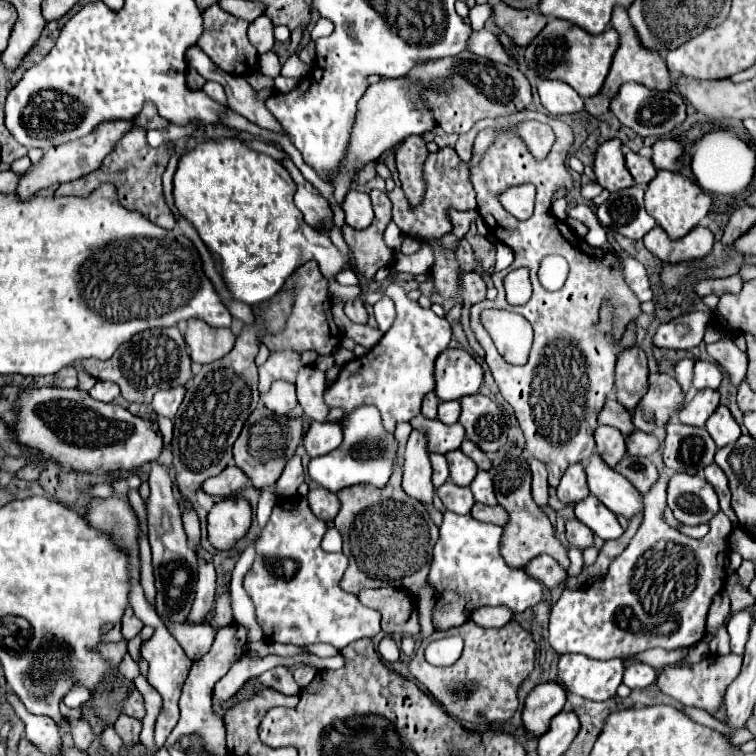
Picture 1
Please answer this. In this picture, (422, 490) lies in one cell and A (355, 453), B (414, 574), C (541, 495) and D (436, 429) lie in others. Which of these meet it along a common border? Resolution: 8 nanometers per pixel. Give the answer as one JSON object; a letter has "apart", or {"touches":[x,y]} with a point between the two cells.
{"A":{"touches":[402,455]},"B":{"touches":[403,489]},"C":"apart","D":{"touches":[425,438]}}

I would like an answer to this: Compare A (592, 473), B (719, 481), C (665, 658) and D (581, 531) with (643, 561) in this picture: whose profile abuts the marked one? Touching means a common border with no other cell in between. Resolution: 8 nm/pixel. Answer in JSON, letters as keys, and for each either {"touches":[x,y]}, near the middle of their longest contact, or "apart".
{"A":{"touches":[643,503]},"B":{"touches":[727,517]},"C":{"touches":[661,648]},"D":"apart"}

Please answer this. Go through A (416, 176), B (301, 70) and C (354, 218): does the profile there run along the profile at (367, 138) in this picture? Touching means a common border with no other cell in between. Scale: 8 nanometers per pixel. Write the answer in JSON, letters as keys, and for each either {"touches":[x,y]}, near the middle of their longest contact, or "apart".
{"A":{"touches":[409,136]},"B":"apart","C":{"touches":[344,197]}}

